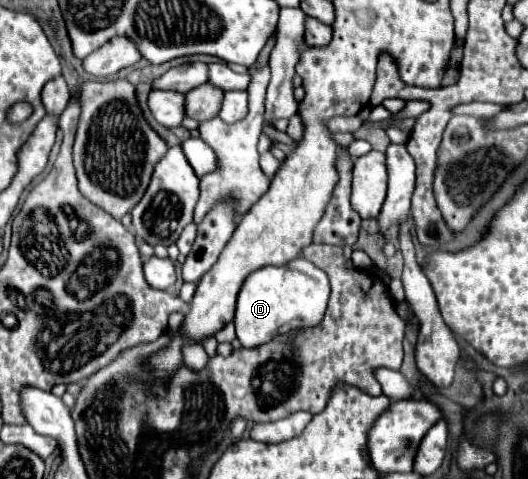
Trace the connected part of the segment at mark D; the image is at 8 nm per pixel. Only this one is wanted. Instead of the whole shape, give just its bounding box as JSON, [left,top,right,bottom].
[233,257,329,347]

